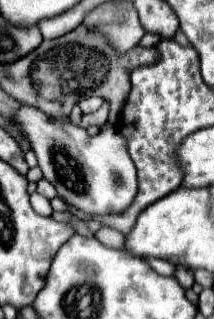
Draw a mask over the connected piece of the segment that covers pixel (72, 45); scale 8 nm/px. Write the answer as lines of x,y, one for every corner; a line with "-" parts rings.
78,26
74,32
68,32
66,36
60,36
58,40
44,40
34,54
34,60
36,58
44,58
44,66
46,68
50,66
48,72
58,72
60,76
58,78
58,98
42,98
42,96
34,98
36,108
42,108
50,116
68,116
72,106
78,104
82,98
100,96
110,104
110,118
108,118
110,124
116,124
122,116
122,108
130,92
130,86
128,86
130,72
138,66
156,64
160,54
154,46
144,48
140,44
120,54
102,34
86,26

